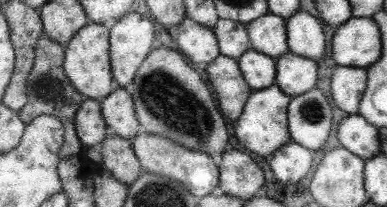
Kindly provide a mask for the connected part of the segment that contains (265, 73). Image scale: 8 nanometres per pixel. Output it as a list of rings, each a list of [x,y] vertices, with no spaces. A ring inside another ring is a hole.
[[[248,48],[237,62],[243,80],[251,90],[263,90],[274,83],[276,61],[271,57]]]

